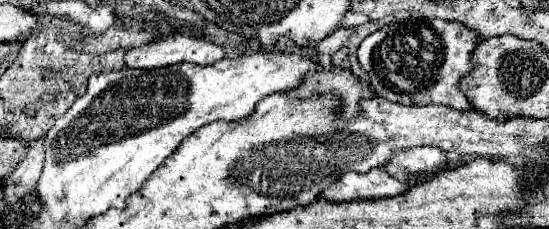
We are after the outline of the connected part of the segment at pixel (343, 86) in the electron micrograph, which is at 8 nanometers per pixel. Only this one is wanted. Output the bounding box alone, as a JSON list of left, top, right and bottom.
[290,66,376,116]

